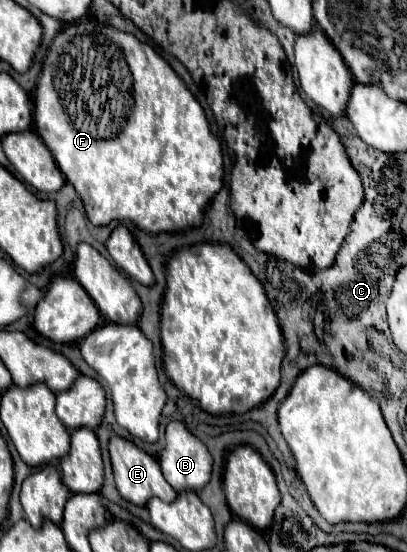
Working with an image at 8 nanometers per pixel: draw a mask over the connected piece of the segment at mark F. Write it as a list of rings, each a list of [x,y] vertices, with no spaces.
[[[82,18],[74,24],[70,24],[70,36],[64,30],[60,30],[56,34],[56,38],[52,40],[52,46],[46,54],[42,72],[38,76],[36,98],[34,98],[34,122],[36,122],[38,136],[42,138],[42,142],[52,152],[52,156],[54,156],[58,168],[62,170],[66,182],[70,182],[76,188],[76,192],[80,194],[80,198],[86,206],[88,220],[94,226],[104,226],[104,224],[110,224],[112,220],[130,220],[138,228],[142,228],[146,232],[152,232],[152,234],[182,230],[186,226],[200,226],[204,208],[208,206],[208,202],[214,198],[214,194],[222,186],[222,174],[224,174],[222,148],[220,148],[218,140],[210,134],[210,126],[208,126],[208,120],[204,116],[204,110],[196,102],[196,98],[190,94],[186,84],[176,76],[176,72],[170,68],[170,64],[160,54],[156,54],[148,44],[140,42],[132,34],[120,32],[112,26],[98,24],[96,20],[90,22],[90,18]]]

